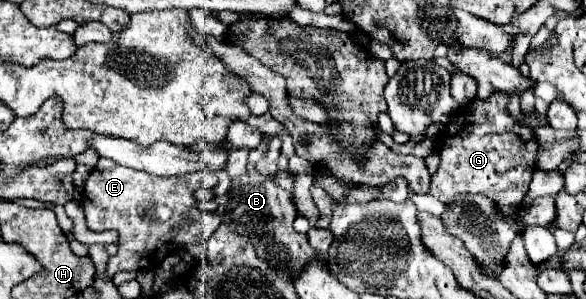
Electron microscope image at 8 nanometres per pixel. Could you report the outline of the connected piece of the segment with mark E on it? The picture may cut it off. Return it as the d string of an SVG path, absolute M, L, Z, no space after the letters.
M99 158L85 182L85 200L89 200L89 204L83 204L83 210L89 230L115 230L119 234L119 252L109 256L105 264L107 280L119 270L155 270L169 254L163 252L163 244L204 243L221 224L216 212L197 210L197 202L189 188L173 188L173 180L177 182L173 176L153 176L119 166L109 158Z

